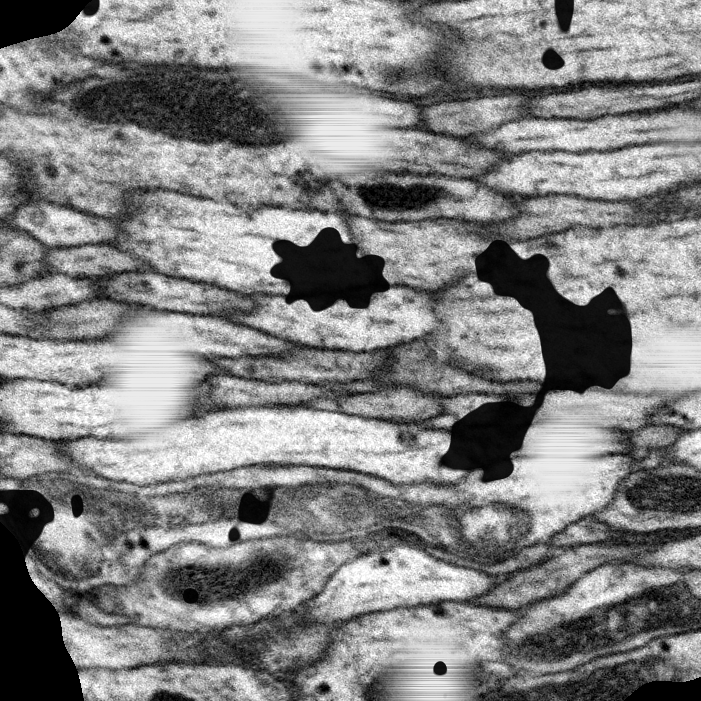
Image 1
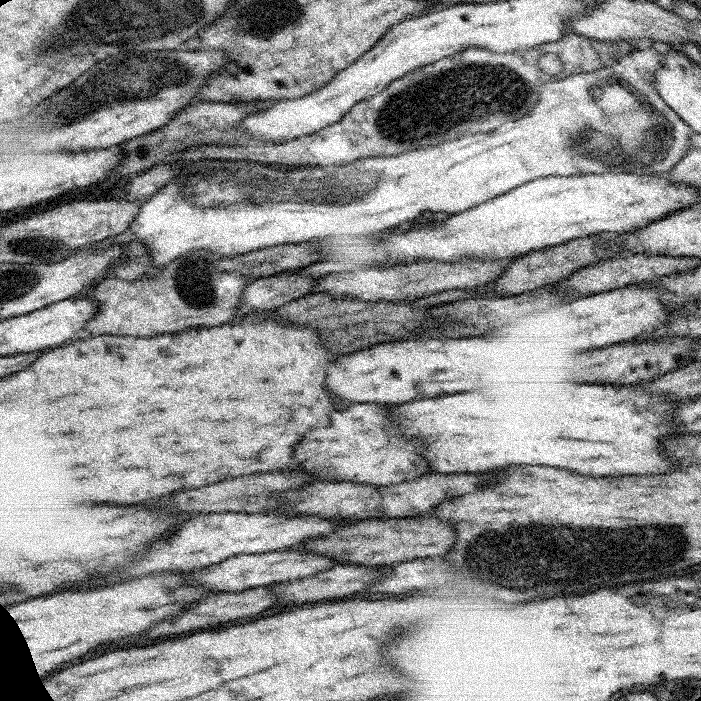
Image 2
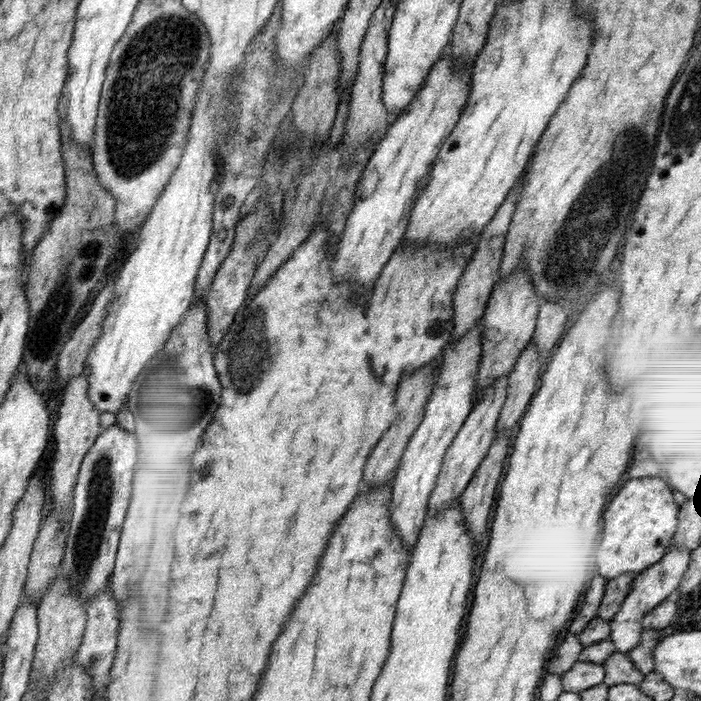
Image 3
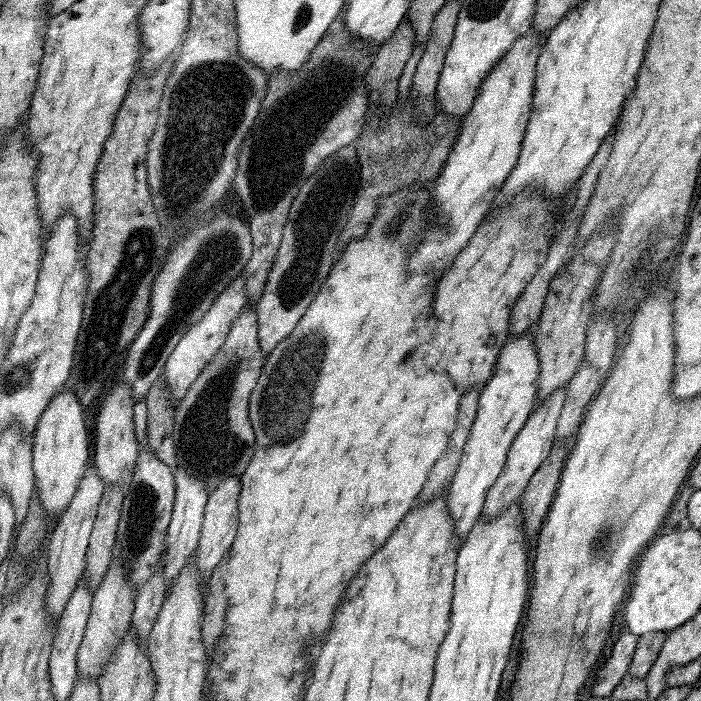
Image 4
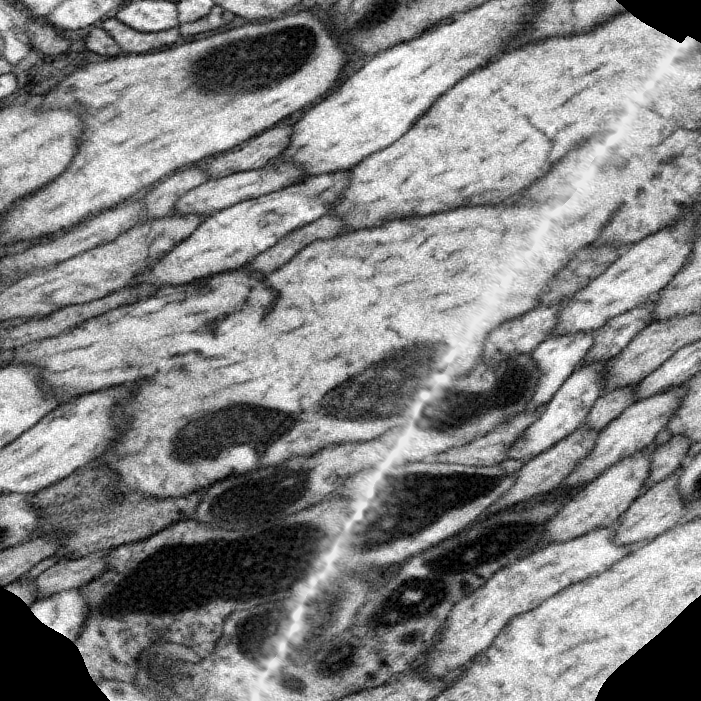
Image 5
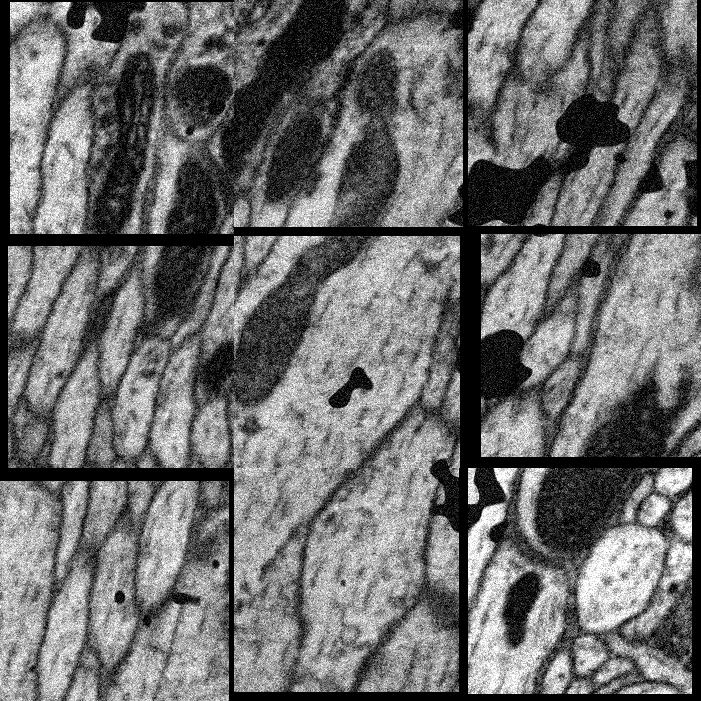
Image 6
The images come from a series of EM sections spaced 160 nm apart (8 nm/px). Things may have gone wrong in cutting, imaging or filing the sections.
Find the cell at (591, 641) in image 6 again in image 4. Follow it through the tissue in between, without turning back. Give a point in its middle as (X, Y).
(648, 648)

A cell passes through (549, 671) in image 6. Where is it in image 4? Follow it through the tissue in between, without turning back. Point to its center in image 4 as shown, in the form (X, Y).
(616, 669)

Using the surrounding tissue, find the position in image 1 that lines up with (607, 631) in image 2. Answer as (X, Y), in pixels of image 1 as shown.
(154, 29)

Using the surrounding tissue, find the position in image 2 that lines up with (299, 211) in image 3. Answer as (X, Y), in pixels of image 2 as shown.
(432, 293)

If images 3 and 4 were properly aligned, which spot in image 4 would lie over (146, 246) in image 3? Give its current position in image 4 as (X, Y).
(188, 298)

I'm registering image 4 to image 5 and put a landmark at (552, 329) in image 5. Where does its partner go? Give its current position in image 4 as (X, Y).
(213, 493)

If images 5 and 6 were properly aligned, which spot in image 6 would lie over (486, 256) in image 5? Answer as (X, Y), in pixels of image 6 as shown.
(276, 513)

